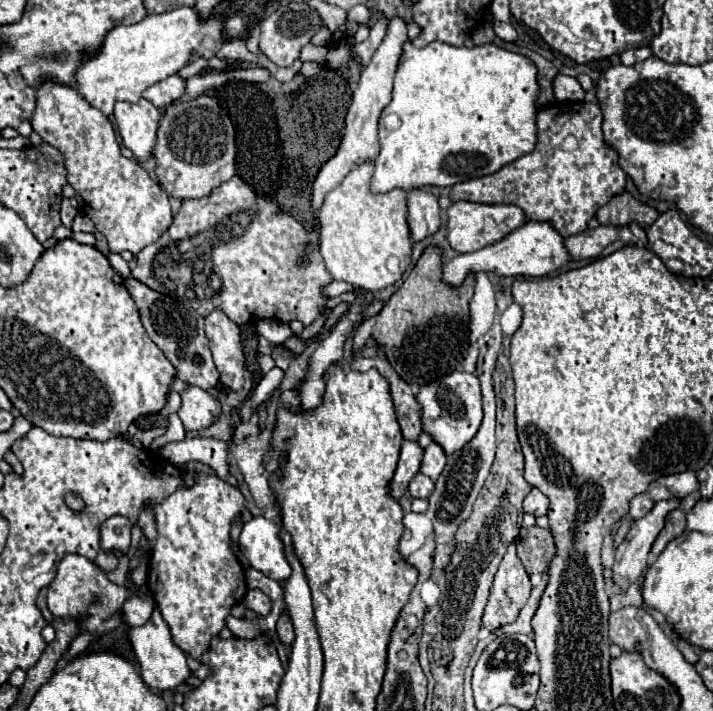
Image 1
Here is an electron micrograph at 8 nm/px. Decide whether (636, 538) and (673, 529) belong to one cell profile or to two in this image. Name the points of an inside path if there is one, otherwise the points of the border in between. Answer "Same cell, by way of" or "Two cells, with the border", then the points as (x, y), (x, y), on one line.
Two cells, with the border (651, 556), (652, 544), (656, 541), (658, 534), (664, 529), (667, 515), (679, 507)

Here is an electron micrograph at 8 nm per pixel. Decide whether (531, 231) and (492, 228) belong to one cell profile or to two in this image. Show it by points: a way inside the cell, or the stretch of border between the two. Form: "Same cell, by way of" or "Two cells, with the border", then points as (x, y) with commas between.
Two cells, with the border (459, 255), (476, 252), (476, 250), (490, 246), (490, 244), (495, 244), (508, 236), (510, 232), (516, 230), (516, 228), (523, 226), (527, 221)

